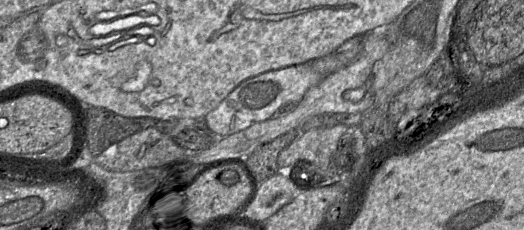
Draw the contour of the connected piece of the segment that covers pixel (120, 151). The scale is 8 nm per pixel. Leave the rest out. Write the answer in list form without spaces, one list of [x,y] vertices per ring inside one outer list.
[[[153,127],[135,133],[111,145],[95,162],[104,169],[130,172],[169,167],[182,159],[182,149],[167,134]]]

